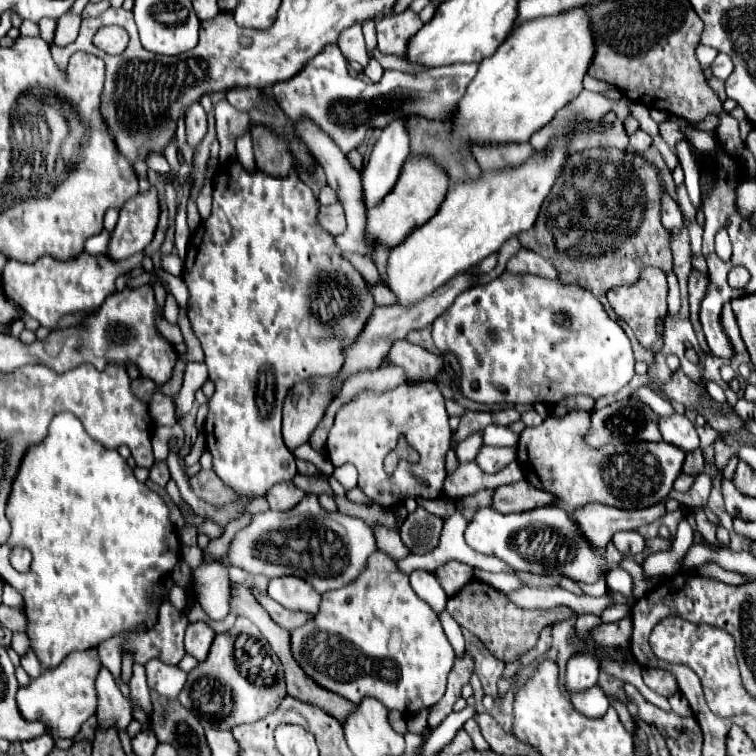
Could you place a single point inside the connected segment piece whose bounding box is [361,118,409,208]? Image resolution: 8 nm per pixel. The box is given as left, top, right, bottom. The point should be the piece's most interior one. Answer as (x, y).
(382, 169)

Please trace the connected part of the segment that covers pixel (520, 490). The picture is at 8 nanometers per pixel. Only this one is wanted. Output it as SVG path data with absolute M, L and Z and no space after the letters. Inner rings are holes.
M519 480L517 484L515 482L503 484L493 490L493 508L503 514L531 510L531 508L543 506L543 504L553 504L551 494L547 494L543 490L535 490L525 480Z

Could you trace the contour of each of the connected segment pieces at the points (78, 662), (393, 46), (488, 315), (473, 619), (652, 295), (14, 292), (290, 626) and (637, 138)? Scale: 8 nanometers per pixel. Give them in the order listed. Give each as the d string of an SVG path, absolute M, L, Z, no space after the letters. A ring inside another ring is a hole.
M97 650L87 652L71 652L59 666L45 670L39 678L31 680L29 686L17 690L17 706L25 720L41 720L47 728L47 734L53 738L73 738L81 724L95 714L97 710L97 694L95 694L95 678L99 672Z
M407 8L401 14L385 16L377 22L377 42L381 54L403 56L407 48L407 40L421 28L419 16Z
M503 272L501 276L497 276L495 280L491 280L489 284L481 284L481 286L473 286L471 290L465 290L463 294L459 294L459 298L455 298L455 302L451 304L451 308L447 312L443 312L441 316L435 318L433 322L433 342L437 346L439 352L451 352L457 356L459 360L459 368L461 368L461 376L459 376L459 392L463 398L473 400L473 402L481 402L481 404L495 404L495 402L505 402L505 404L547 404L547 406L557 406L563 400L571 398L571 396L579 396L579 394L587 394L593 400L607 396L607 394L615 394L619 392L631 378L633 378L633 348L631 342L627 338L627 334L623 332L623 328L609 318L609 314L605 312L603 304L585 288L573 284L573 286L563 286L563 282L559 280L551 280L551 278L543 278L537 274L511 274L511 272Z
M471 580L469 584L463 586L463 590L459 590L457 594L453 594L449 598L447 612L455 618L455 622L459 626L463 626L471 634L475 634L487 646L487 650L505 664L513 662L521 654L529 652L537 644L539 632L543 628L569 620L573 616L573 610L565 608L565 606L551 608L551 610L523 610L523 608L507 602L503 592L499 592L497 588L477 582L477 580Z
M655 266L643 268L641 276L635 284L611 288L607 292L607 300L609 300L611 308L615 310L615 314L633 328L633 332L643 348L647 348L651 354L657 354L663 350L665 336L661 332L657 332L657 322L665 320L665 316L667 316L667 274L661 268L655 268Z
M81 252L79 256L63 262L55 262L53 258L41 258L35 264L9 260L1 274L3 294L13 300L25 314L35 318L41 326L53 330L67 314L99 308L103 304L103 298L115 290L115 278L141 266L143 256L145 254L139 252L123 262L111 262L107 256L91 256L87 252Z
M253 588L255 596L259 598L259 602L263 604L263 608L269 612L269 616L281 626L281 628L287 628L287 630L297 630L299 626L303 626L305 622L309 622L313 616L311 614L305 614L305 612L293 612L293 610L287 610L283 606L279 606L275 600L271 600L269 596L261 596L255 588Z
M637 130L631 138L629 138L629 144L635 152L645 152L649 146L651 146L651 136L643 130Z

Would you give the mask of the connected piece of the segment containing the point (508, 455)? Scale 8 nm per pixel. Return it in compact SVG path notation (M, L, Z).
M483 444L475 462L477 466L487 474L497 474L501 468L505 468L509 462L515 460L515 448L493 448Z

